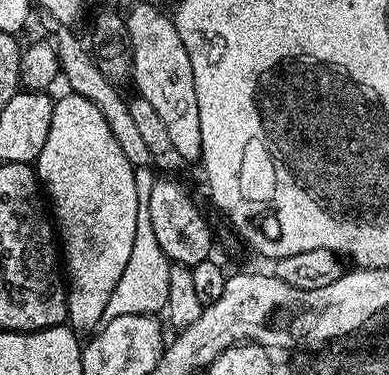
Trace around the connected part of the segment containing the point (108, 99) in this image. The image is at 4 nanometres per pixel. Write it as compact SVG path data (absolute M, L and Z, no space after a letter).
M69 27L54 28L52 44L57 51L57 64L59 66L60 76L65 77L65 81L70 86L72 92L78 93L83 99L91 99L91 103L95 103L99 107L99 111L103 111L103 117L107 119L107 125L111 127L111 133L115 135L115 139L119 142L119 147L123 147L123 155L127 155L127 159L135 167L141 165L154 164L155 158L151 147L147 147L147 143L143 143L141 132L135 124L135 119L131 119L131 111L126 94L121 94L122 90L118 86L113 85L99 71L96 61L93 60L92 52L73 34L74 30Z

